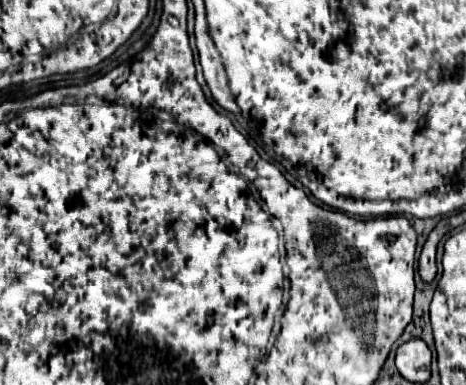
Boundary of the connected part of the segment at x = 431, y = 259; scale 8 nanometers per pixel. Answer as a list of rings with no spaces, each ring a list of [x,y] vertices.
[[[441,222],[439,226],[435,226],[435,230],[429,234],[421,256],[419,256],[419,274],[425,282],[433,282],[435,274],[437,274],[437,244],[441,240],[441,236],[445,236],[445,222]]]

